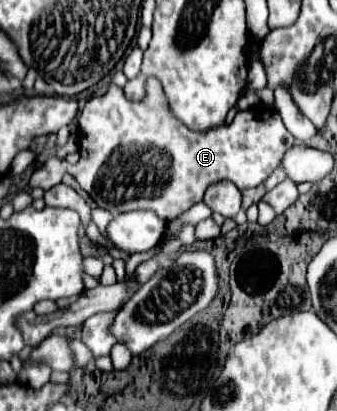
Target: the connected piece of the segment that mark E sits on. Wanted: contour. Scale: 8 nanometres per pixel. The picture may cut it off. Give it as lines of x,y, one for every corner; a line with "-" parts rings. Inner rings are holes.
150,81
148,97
140,103
126,99
124,91
112,83
104,95
86,101
78,115
78,129
80,161
68,165
66,173
78,181
94,203
114,215
150,209
164,221
172,221
200,203
206,189
216,181
228,179
240,191
260,185
278,167
284,151
294,145
280,113
268,107
256,107
256,113
252,109
240,111
230,125
220,125
208,133
190,131
164,109
158,81
-
150,149
162,155
148,155
150,159
144,161
144,151
-
164,153
170,163
166,185

